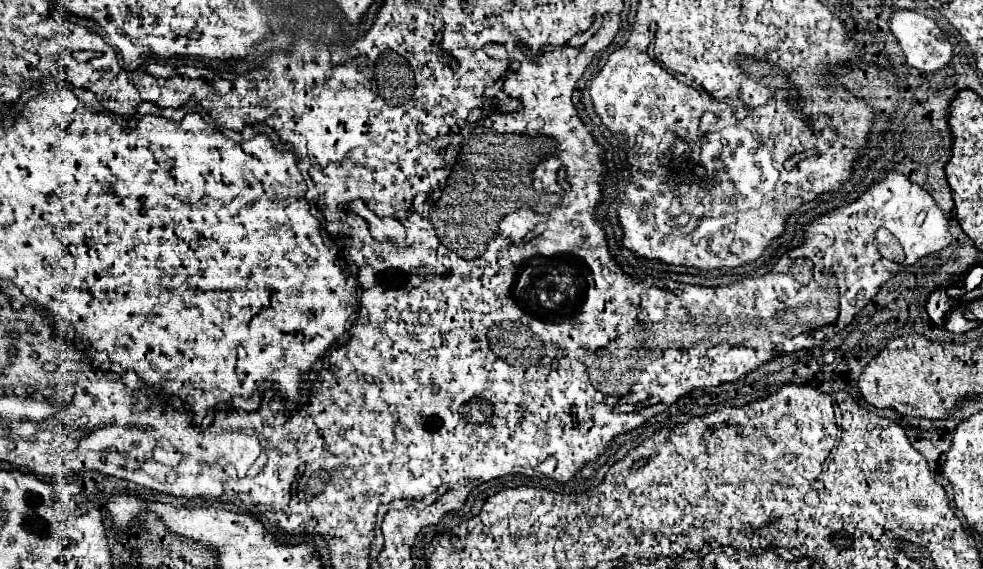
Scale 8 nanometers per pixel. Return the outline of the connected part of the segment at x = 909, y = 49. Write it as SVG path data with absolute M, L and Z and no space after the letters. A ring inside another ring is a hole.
M898 10L890 16L890 28L894 32L894 36L898 38L902 50L904 50L904 56L906 56L906 62L926 74L936 74L940 72L942 68L946 68L950 62L952 62L952 56L954 56L954 48L952 44L948 42L946 34L936 26L934 20L918 14L918 12L910 12L910 10Z

